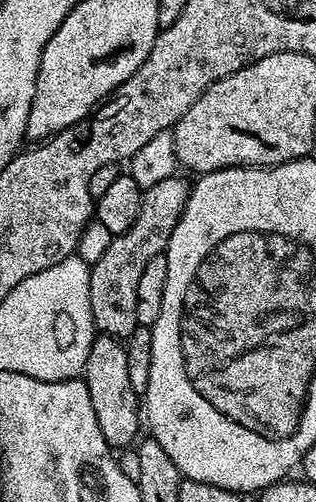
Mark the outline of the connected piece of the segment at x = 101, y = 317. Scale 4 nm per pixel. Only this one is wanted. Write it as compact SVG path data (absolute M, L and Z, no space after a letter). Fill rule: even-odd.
M174 174L141 194L139 218L135 226L121 236L114 236L103 256L89 270L89 297L93 327L100 335L114 336L116 340L128 341L129 335L138 328L135 302L139 298L139 277L147 270L151 258L162 255L169 245L171 234L189 201L191 184L181 174Z

